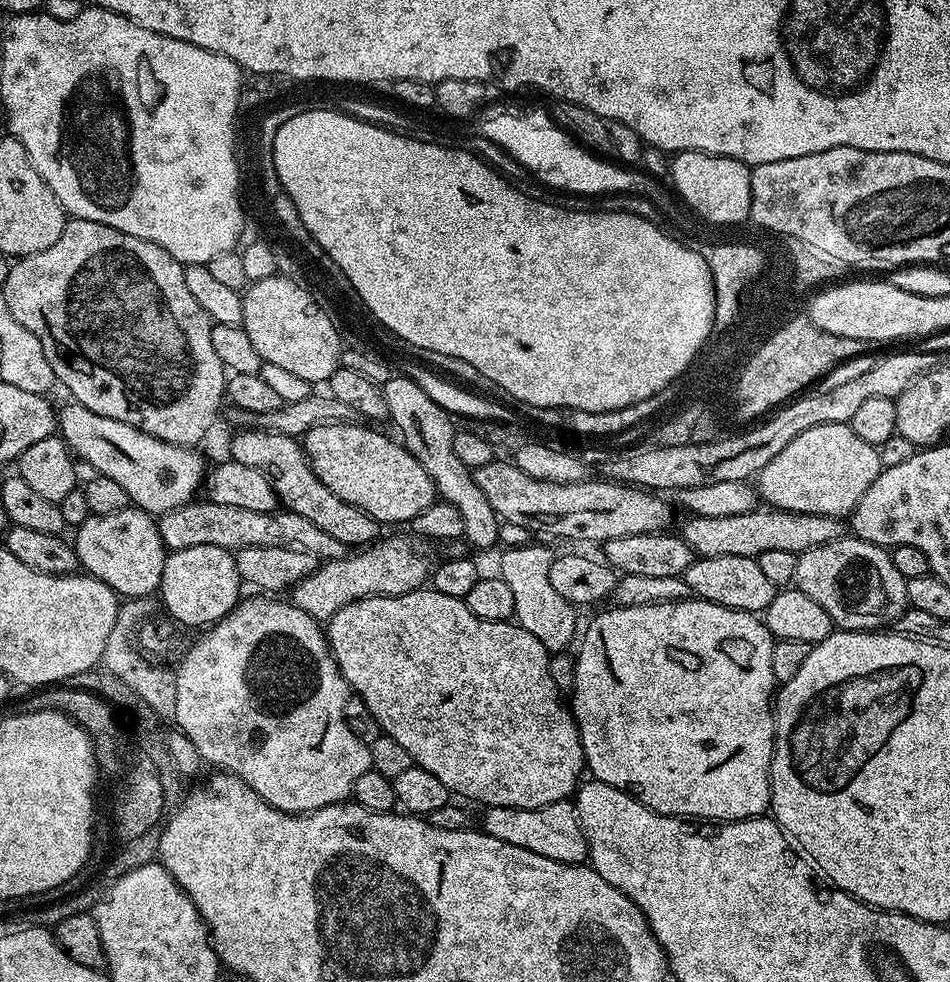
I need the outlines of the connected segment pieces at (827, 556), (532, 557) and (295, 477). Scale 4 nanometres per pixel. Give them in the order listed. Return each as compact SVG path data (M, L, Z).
M851 534L826 546L799 553L794 584L802 594L814 598L840 630L880 630L895 625L899 616L908 609L908 581L898 574L891 551Z
M536 542L525 546L507 547L500 558L498 574L510 587L515 606L515 621L534 634L549 653L565 651L576 632L575 607L565 601L550 583L549 566L554 552Z
M267 430L255 431L240 432L233 438L231 459L242 462L246 466L254 466L254 470L269 477L272 481L272 489L276 491L277 501L287 511L302 514L302 518L310 518L314 526L326 530L330 538L338 538L338 542L345 546L367 546L381 535L382 525L379 520L350 506L350 502L342 502L338 494L322 486L297 437Z

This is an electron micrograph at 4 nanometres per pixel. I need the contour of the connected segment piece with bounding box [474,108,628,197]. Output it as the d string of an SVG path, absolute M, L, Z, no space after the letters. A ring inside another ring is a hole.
M504 108L501 112L492 113L484 110L475 117L475 124L482 139L497 144L504 152L509 152L529 172L529 177L537 176L536 180L548 190L595 197L622 194L628 188L628 176L624 176L624 166L611 159L599 160L595 151L585 148L569 136L549 113L547 116L540 108Z

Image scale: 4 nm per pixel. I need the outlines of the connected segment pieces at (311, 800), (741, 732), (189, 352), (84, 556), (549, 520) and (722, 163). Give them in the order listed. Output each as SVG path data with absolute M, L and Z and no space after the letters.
M252 594L249 600L248 597L241 599L230 614L223 616L203 634L197 635L200 637L193 642L192 649L181 658L180 665L174 668L177 680L177 714L174 724L197 747L205 765L213 764L213 769L229 772L231 776L246 782L246 786L257 792L270 807L283 812L313 812L322 806L345 803L351 797L354 782L358 782L362 774L372 771L372 749L358 738L354 738L354 730L350 730L349 719L344 715L350 699L350 689L332 656L321 621L306 614L306 610L298 610L291 602L284 601L283 604L280 600L283 599Z
M699 598L629 608L612 606L609 612L598 613L584 632L580 652L575 653L576 681L570 693L570 711L580 731L587 771L595 779L630 794L639 804L660 816L679 816L696 822L731 822L763 817L772 802L770 773L772 750L776 743L774 689L777 682L774 670L770 670L773 643L774 637L759 615L718 606Z
M69 219L65 223L62 235L54 246L46 250L38 250L38 254L19 257L9 267L8 277L2 286L2 294L6 298L6 306L10 306L10 314L42 342L42 350L46 350L46 362L54 370L57 381L69 392L71 399L77 404L94 410L94 414L102 414L106 418L114 418L118 422L126 422L126 426L134 426L162 442L199 445L199 440L212 428L216 415L220 412L220 403L226 400L226 369L218 358L214 346L210 343L212 321L208 319L206 310L198 306L198 301L191 296L186 286L185 265L178 263L162 246L154 242L146 242L142 238L134 238L134 234L122 234L122 230L114 230L110 226L102 226L102 222Z
M129 506L118 510L118 514L106 514L105 516L89 515L88 520L82 522L75 529L75 532L74 547L76 557L80 559L80 568L87 575L106 582L106 586L113 588L117 596L121 598L148 598L159 589L162 582L166 549L162 542L160 525L153 513L143 512L138 507Z
M493 458L486 466L472 472L478 490L486 494L497 517L506 523L528 528L532 534L549 532L552 536L565 536L568 540L597 540L626 538L626 534L663 532L672 520L673 505L667 504L663 495L651 490L625 486L607 478L578 482L548 482L532 478L514 462L508 464Z
M678 152L670 160L670 181L676 192L701 216L701 221L713 226L740 226L751 217L752 168L729 156L705 152Z

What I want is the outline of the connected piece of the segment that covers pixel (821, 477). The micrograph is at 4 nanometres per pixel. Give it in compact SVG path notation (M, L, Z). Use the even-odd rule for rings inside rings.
M851 423L823 424L802 430L785 446L754 480L754 491L765 505L784 512L809 512L847 517L858 506L870 482L880 473L880 450L854 434Z

